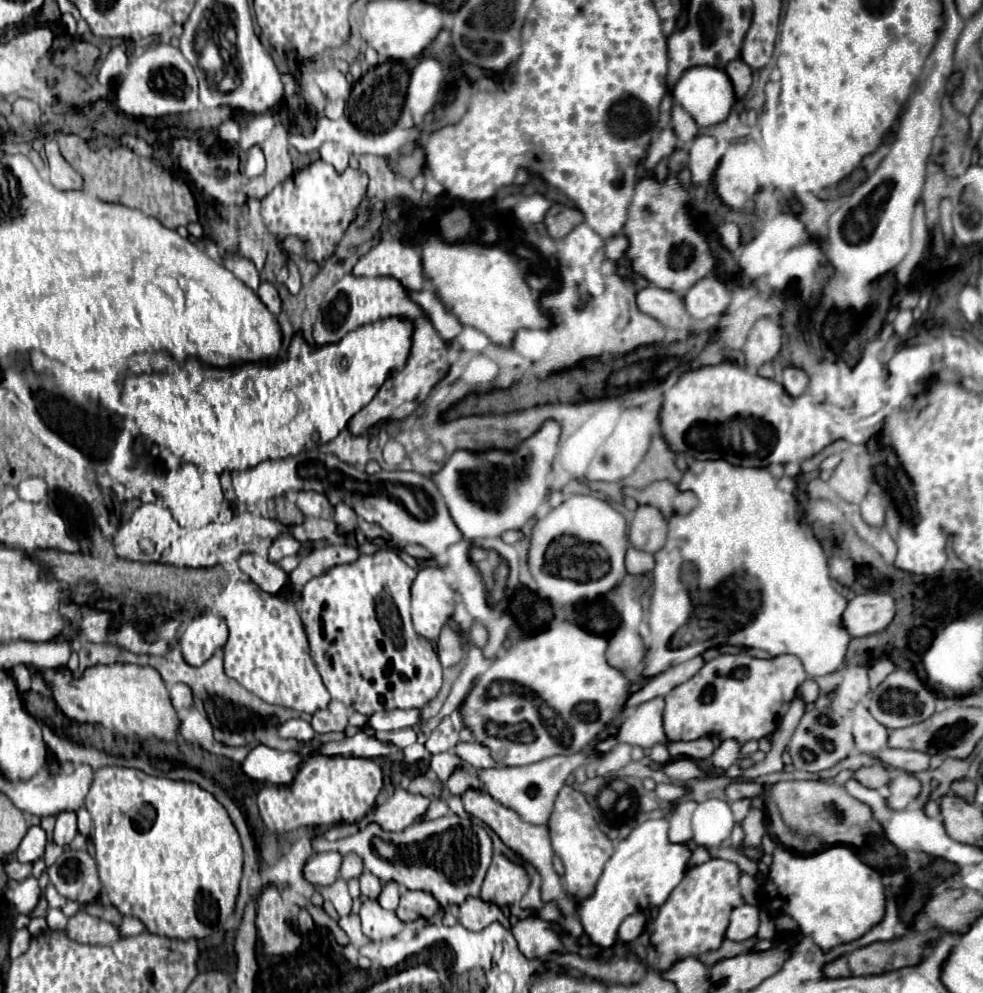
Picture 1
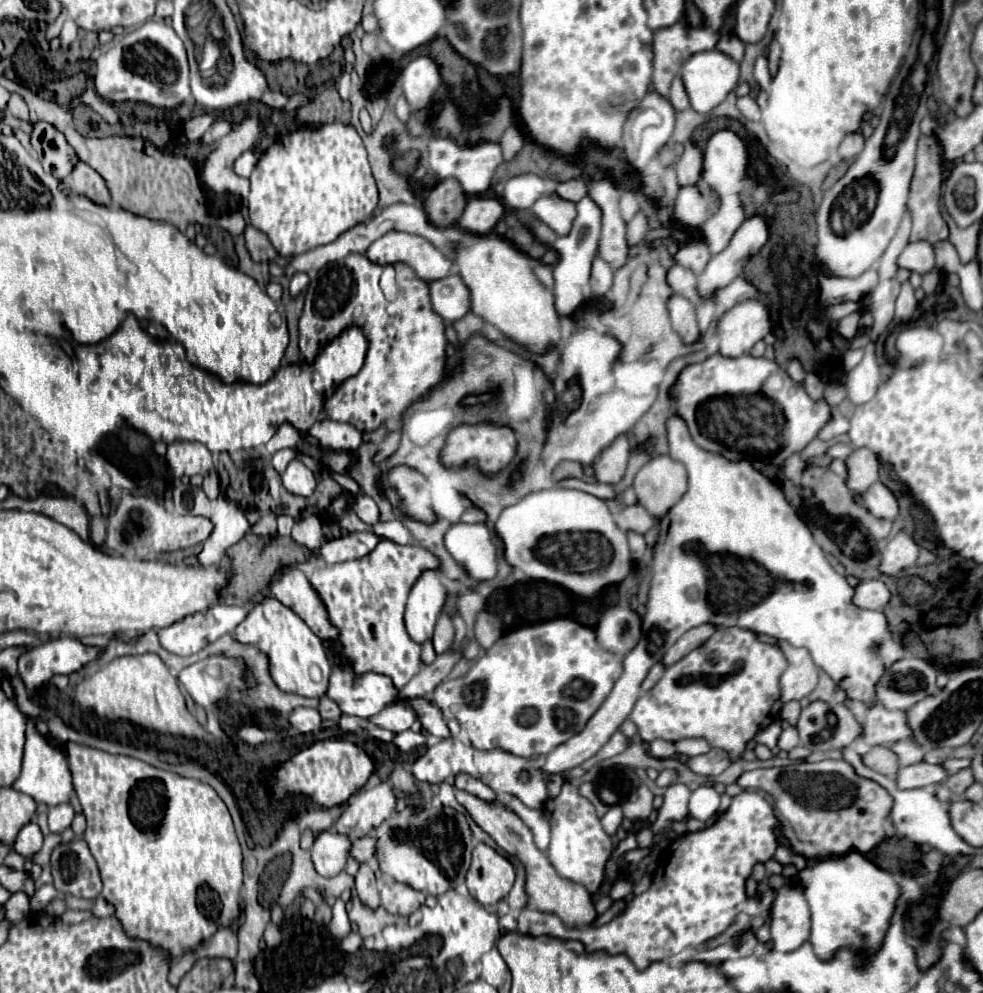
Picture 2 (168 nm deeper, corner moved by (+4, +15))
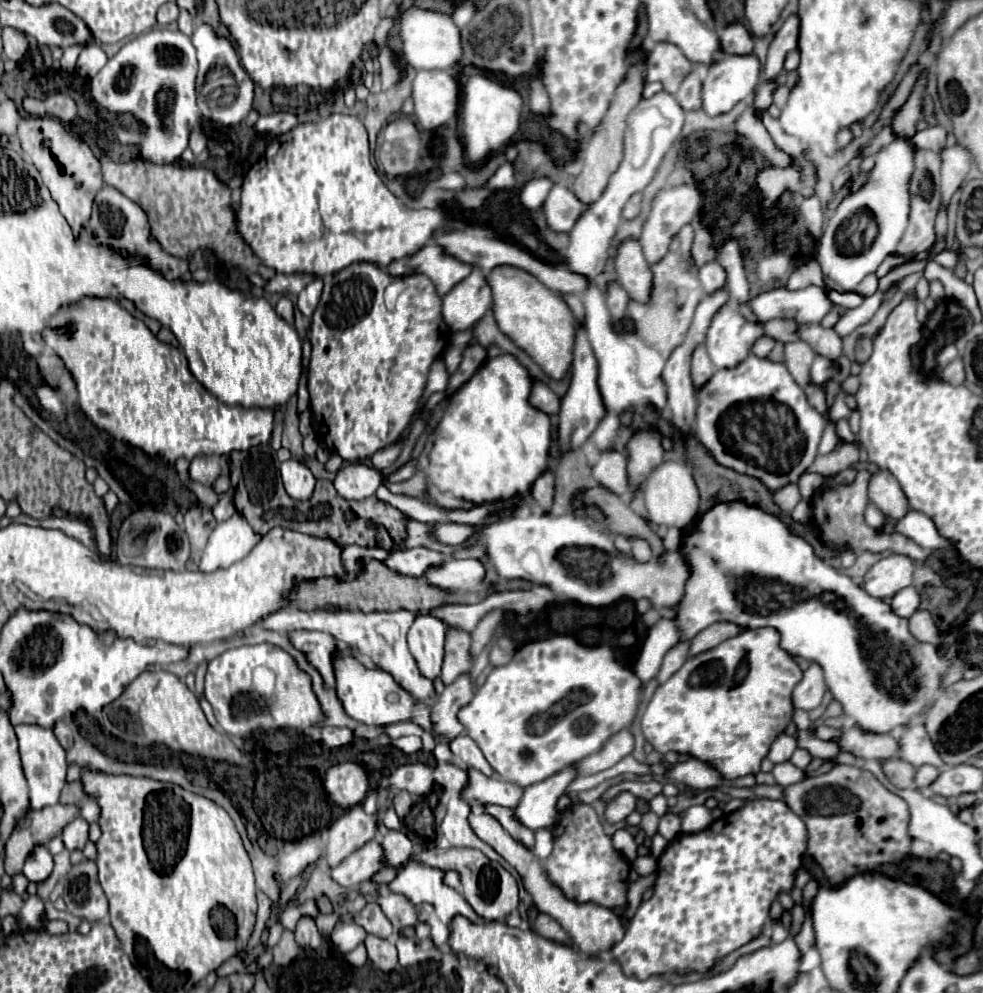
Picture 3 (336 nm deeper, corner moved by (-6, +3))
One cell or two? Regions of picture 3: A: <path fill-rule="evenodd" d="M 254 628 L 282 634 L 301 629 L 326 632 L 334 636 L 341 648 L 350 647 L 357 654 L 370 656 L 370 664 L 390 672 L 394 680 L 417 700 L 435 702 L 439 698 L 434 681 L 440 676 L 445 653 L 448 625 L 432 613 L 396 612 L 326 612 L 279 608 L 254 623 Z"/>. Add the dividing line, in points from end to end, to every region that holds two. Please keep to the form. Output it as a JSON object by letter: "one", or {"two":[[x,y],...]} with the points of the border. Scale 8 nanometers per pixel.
{"A":{"two":[[416,614],[407,629],[406,643],[418,670],[432,679]]}}

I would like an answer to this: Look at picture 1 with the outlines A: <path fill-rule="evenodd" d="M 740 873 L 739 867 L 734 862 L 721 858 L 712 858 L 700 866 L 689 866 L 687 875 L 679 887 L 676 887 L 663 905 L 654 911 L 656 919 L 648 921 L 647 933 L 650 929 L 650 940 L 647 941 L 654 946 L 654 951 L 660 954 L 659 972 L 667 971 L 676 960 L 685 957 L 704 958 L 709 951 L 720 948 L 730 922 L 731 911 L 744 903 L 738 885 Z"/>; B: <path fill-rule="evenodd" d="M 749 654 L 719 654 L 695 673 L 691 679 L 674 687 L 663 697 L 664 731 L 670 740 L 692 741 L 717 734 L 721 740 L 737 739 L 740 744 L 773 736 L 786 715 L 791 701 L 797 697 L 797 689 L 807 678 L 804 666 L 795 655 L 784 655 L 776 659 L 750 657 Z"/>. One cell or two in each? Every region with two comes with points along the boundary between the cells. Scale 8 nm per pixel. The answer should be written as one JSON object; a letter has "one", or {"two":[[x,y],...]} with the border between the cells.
{"A":"one","B":"one"}

